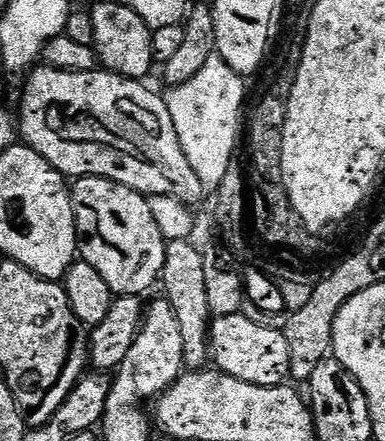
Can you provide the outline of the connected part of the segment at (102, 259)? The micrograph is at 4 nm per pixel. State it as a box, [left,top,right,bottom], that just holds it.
[72,175,168,296]

